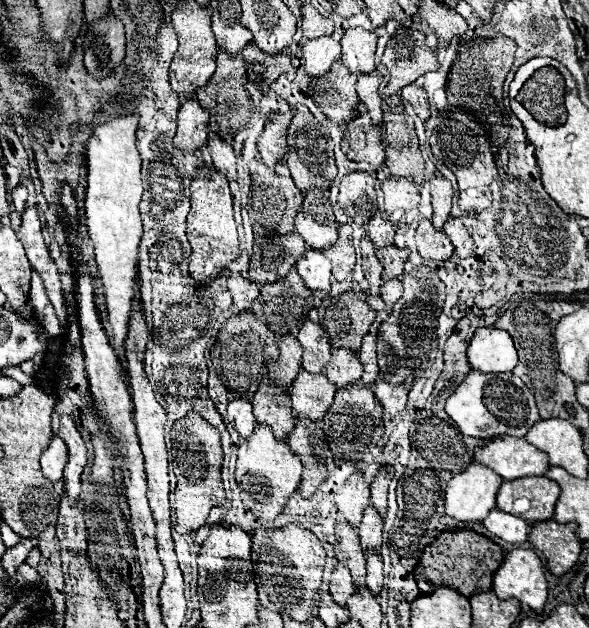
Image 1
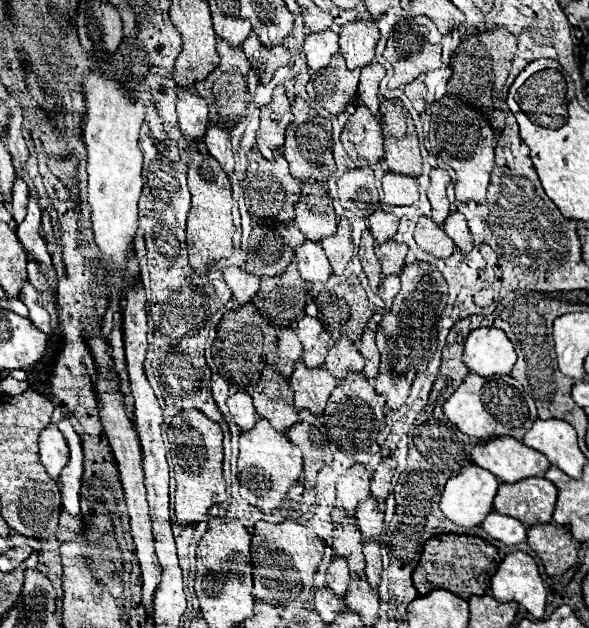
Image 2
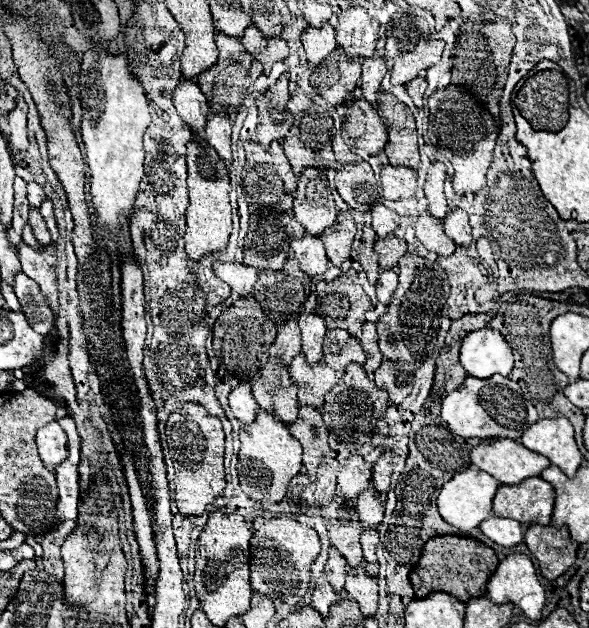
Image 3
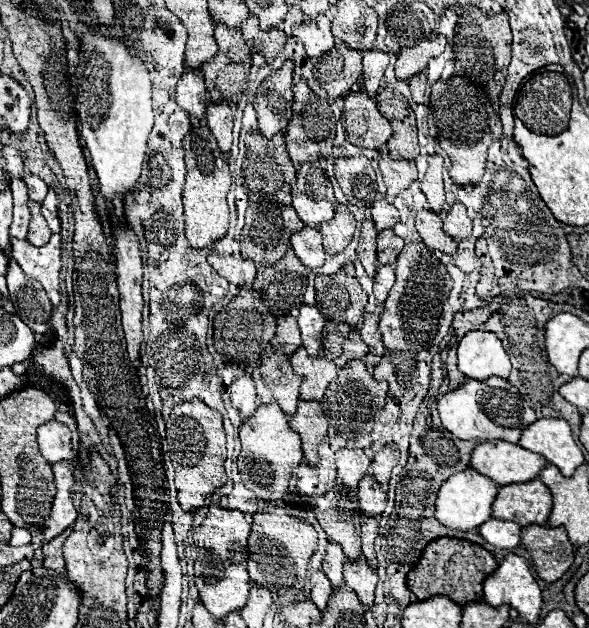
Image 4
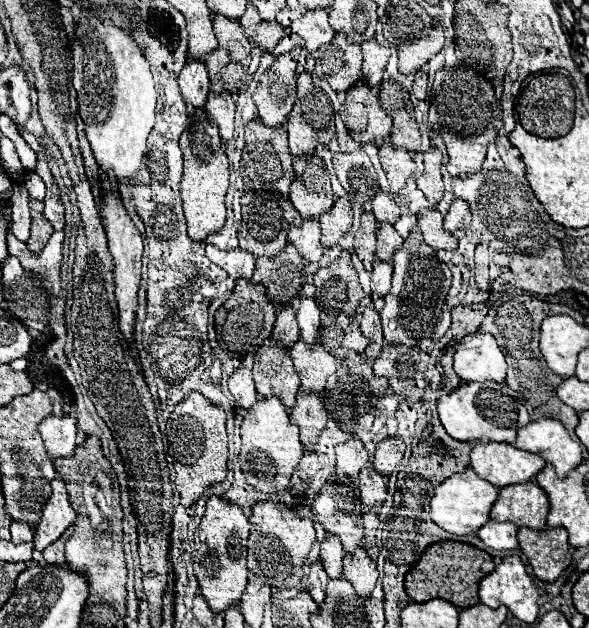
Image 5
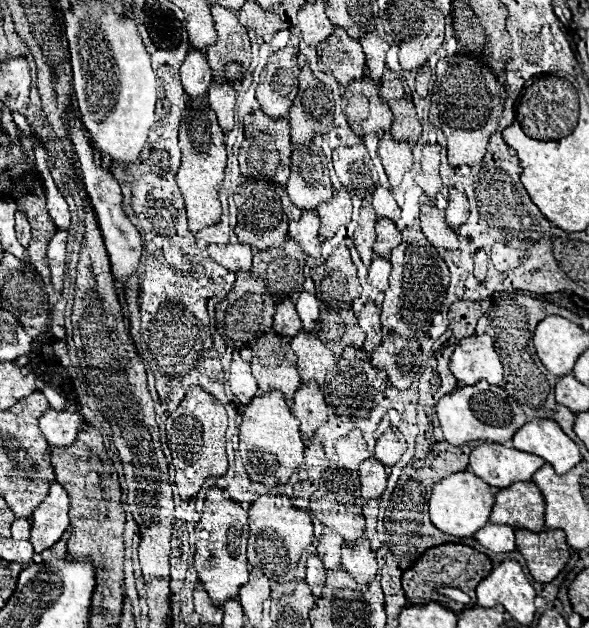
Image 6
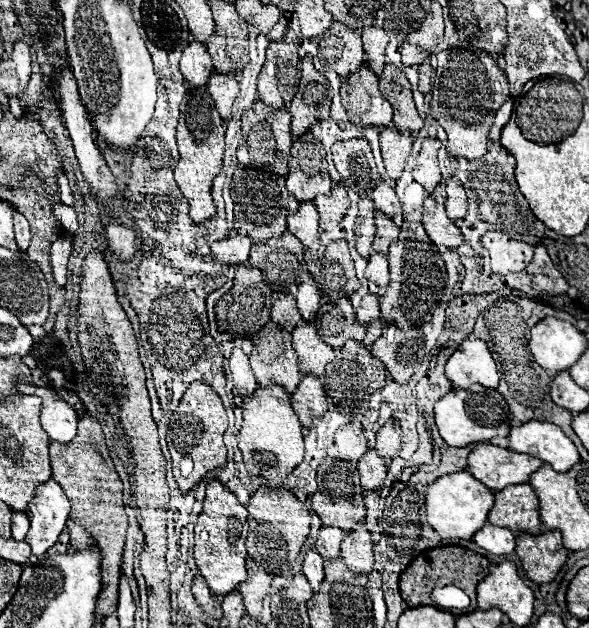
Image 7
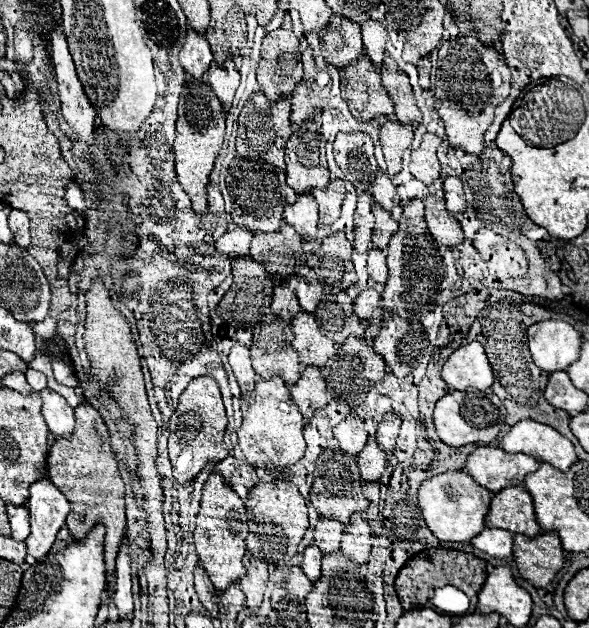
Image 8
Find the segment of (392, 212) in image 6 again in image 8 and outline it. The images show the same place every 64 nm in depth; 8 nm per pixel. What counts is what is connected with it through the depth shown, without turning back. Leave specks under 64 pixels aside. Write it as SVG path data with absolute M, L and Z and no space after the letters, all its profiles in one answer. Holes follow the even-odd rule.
M378 172L376 180L374 180L374 190L372 190L372 196L376 200L376 204L380 204L384 210L392 210L396 206L400 206L400 198L396 194L396 188L392 186L390 178L382 172Z

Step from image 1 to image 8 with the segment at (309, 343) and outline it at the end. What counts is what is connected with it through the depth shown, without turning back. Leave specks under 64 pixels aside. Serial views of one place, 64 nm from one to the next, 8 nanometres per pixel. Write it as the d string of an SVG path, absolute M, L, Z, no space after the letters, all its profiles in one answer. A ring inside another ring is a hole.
M306 270L306 278L300 276L298 286L296 286L296 294L298 294L298 302L302 312L312 314L318 304L320 304L320 296L322 296L322 284L316 280L316 274L312 270Z

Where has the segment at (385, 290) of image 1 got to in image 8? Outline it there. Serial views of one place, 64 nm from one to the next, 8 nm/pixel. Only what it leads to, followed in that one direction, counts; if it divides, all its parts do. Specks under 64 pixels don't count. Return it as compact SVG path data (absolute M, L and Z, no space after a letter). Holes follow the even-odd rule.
M372 248L368 254L368 266L366 266L370 278L378 284L386 284L388 280L388 270L386 270L386 252Z

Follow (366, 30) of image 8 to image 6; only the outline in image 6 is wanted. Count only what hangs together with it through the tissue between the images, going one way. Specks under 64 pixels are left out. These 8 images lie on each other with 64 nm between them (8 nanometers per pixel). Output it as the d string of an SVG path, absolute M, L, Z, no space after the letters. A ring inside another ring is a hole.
M370 32L360 40L360 44L366 54L366 74L372 76L374 82L380 82L380 76L384 74L384 64L386 64L388 42L382 40L376 32Z

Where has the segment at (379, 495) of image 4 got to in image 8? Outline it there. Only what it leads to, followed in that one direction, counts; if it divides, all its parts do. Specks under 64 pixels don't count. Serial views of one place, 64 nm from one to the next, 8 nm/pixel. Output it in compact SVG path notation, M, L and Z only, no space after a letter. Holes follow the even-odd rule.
M370 438L364 450L358 456L358 468L360 468L360 478L364 482L378 482L388 466L388 454L382 452L376 446L376 440Z

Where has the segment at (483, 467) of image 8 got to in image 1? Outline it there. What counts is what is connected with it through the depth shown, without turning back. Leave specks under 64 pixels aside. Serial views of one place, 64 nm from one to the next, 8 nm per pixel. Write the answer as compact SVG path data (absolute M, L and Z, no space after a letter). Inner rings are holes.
M496 436L484 446L474 448L474 462L496 470L504 480L516 480L520 476L542 476L550 468L548 456L538 448L532 448L524 438Z

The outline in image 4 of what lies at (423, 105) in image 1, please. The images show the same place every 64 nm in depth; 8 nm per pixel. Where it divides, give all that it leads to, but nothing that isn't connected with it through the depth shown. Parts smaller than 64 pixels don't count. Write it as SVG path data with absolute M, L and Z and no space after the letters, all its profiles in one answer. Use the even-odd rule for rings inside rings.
M420 72L418 76L408 80L410 84L410 92L416 104L424 104L424 90L426 90L426 72Z

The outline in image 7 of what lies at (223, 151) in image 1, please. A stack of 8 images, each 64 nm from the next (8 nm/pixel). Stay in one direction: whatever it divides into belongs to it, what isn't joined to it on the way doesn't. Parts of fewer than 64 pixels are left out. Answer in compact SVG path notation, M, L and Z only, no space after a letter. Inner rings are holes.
M212 74L208 80L208 90L214 98L216 110L220 112L220 118L228 122L232 118L232 104L238 96L238 82L232 74Z

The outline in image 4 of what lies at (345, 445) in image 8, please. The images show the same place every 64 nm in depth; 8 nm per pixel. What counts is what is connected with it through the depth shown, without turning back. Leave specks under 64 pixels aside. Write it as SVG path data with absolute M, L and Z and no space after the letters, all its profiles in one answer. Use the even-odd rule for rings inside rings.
M340 450L336 458L338 472L334 484L340 484L344 488L358 488L358 482L368 474L372 462L362 450Z

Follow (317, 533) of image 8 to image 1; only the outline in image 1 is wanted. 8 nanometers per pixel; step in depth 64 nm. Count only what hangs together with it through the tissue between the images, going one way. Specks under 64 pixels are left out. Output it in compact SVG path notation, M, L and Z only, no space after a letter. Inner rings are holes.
M338 564L332 572L332 580L330 580L330 594L332 598L336 600L336 604L344 606L348 596L352 596L354 592L354 584L352 584L352 578L350 578L350 572L346 566Z

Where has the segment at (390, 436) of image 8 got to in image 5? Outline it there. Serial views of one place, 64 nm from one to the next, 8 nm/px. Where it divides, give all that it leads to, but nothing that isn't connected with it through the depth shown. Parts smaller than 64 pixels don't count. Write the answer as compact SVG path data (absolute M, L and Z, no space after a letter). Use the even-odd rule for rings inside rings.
M398 438L382 440L374 452L376 472L380 472L382 476L388 476L394 470L394 466L400 464L402 454L404 454L404 444Z

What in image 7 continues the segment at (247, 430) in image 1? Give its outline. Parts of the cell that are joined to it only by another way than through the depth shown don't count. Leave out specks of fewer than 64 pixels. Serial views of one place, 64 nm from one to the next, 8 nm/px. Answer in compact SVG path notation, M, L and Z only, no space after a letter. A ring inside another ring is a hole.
M234 348L232 350L232 356L230 356L230 372L232 372L232 382L234 382L236 390L238 390L238 394L240 396L252 396L252 392L258 386L258 382L252 376L248 356L240 348Z

